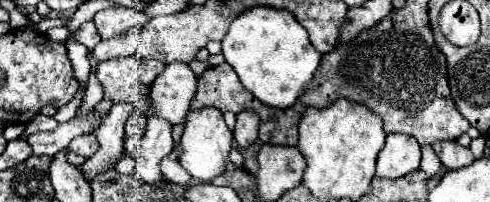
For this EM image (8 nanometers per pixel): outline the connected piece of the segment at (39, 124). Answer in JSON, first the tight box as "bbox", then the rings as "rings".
{"bbox":[20,113,57,139],"rings":[[[38,113],[33,120],[26,124],[26,129],[20,136],[21,139],[26,139],[29,135],[35,134],[41,131],[50,131],[57,127],[57,122],[54,116],[47,117],[41,113]]]}

